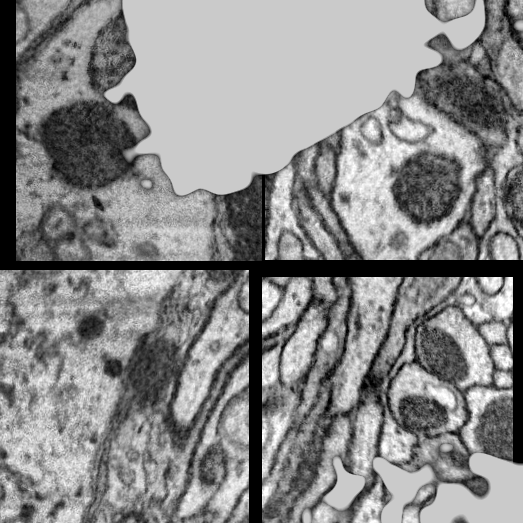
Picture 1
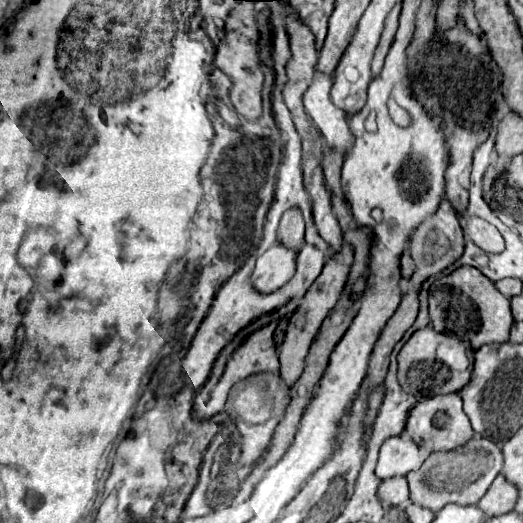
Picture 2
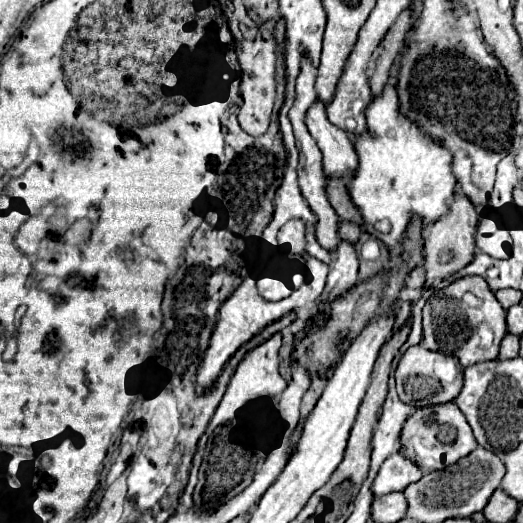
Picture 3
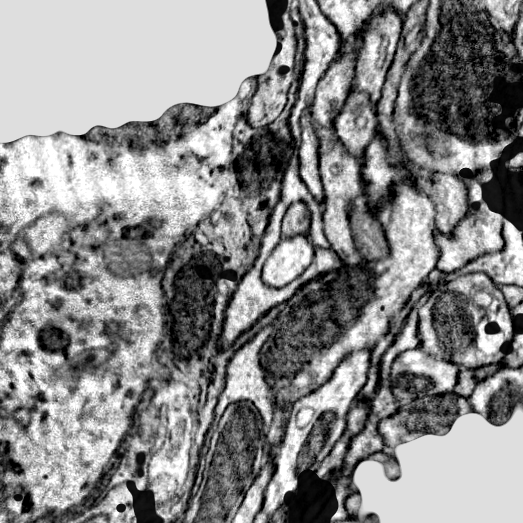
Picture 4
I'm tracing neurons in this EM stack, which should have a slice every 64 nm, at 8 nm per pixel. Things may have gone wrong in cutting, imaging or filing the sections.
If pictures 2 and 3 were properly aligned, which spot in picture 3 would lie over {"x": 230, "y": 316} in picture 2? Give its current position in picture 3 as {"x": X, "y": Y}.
{"x": 235, "y": 331}

